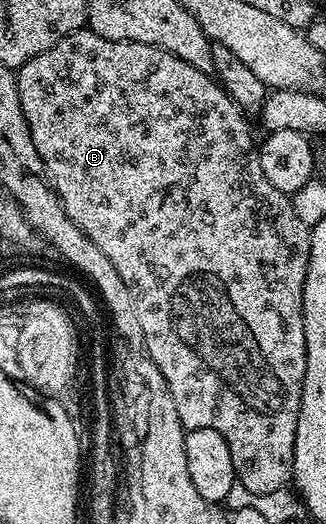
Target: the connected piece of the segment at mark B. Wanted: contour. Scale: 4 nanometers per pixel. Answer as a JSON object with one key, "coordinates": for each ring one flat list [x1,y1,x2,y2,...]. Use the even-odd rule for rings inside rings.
{"coordinates":[[82,28,71,32,67,36,63,36,63,40,59,40,59,44,47,48,47,52,39,52,39,56,35,56,22,64,16,71,16,76,17,87,19,88,19,104,23,108,23,116,29,125,31,140,35,140,35,148,45,165,44,175,48,178,50,186,59,196,67,216,71,216,71,220,90,238,95,244,95,248,99,248,99,252,103,252,103,256,107,256,107,260,111,260,111,264,115,264,115,272,119,272,119,276,123,276,123,284,127,284,127,288,135,300,135,308,139,312,139,328,143,328,146,352,150,360,155,364,155,368,159,368,163,380,167,380,167,388,175,400,175,412,179,412,179,420,182,426,185,427,186,431,191,431,195,428,215,428,215,432,219,432,219,436,223,436,223,440,227,440,227,448,231,448,231,460,235,464,237,482,243,484,248,491,255,494,265,494,275,492,276,489,288,487,293,482,295,428,299,420,301,389,303,388,305,365,307,364,307,348,305,347,305,333,303,332,303,284,305,283,307,268,309,267,310,227,305,226,297,217,292,197,279,192,279,188,275,188,275,184,271,184,271,180,267,180,267,176,263,176,263,164,261,163,259,146,255,138,253,142,253,134,249,131,248,124,245,123,248,122,246,115,242,114,239,107,234,104,231,96,227,96,227,92,221,87,216,77,199,72,199,68,191,68,191,64,187,64,187,60,179,60,179,56,175,56,171,52,151,44,107,40,88,28]]}

